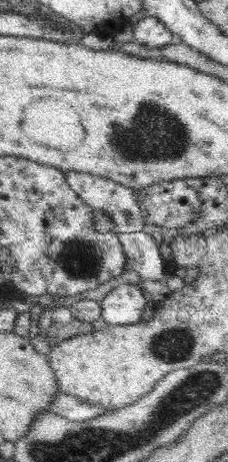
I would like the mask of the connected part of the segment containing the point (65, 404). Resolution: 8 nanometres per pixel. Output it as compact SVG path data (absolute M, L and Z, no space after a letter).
M61 390L54 395L54 399L50 403L50 411L68 418L70 421L88 421L88 419L110 413L108 408L86 403L84 400L68 395Z

